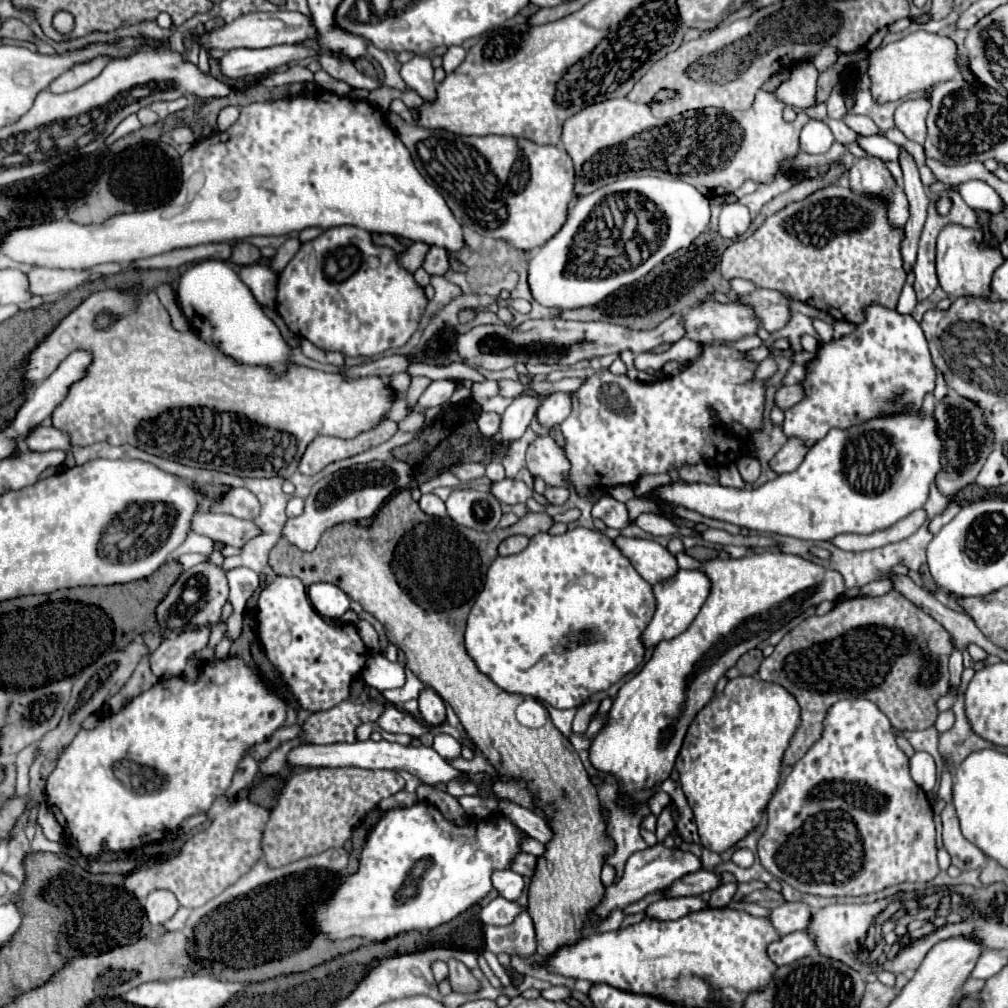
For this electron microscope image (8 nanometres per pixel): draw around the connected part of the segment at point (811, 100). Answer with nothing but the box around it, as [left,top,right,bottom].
[776,64,818,108]

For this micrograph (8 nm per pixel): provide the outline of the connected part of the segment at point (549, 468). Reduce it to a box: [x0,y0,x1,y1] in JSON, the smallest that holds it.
[526,434,570,486]

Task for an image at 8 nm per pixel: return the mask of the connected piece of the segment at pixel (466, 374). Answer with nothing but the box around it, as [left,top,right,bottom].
[407,363,485,382]

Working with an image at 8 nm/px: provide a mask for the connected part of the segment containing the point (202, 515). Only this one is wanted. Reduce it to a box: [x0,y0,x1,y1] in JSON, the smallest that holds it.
[192,512,262,546]

